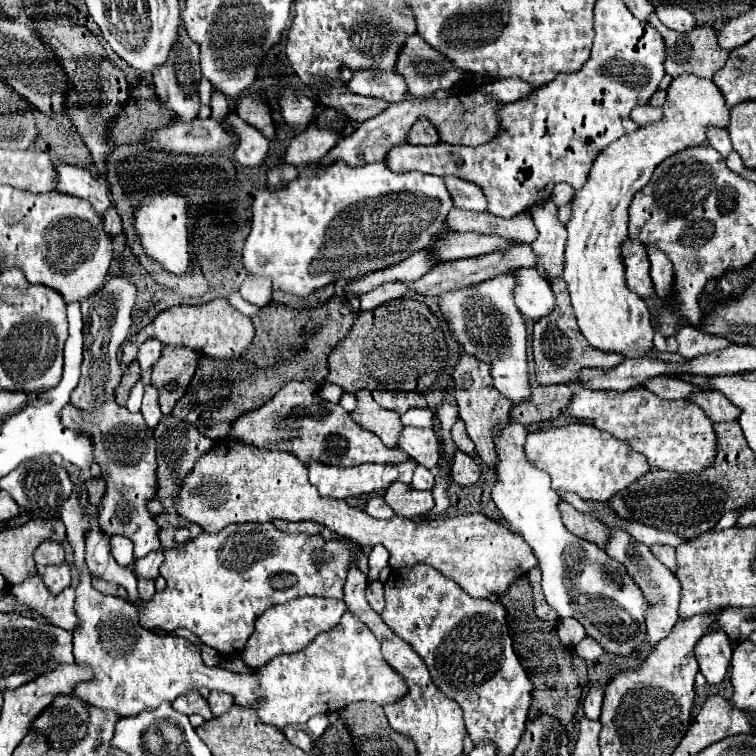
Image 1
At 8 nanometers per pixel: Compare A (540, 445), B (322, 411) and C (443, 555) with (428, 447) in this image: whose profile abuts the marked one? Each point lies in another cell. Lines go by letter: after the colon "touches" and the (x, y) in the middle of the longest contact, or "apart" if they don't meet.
A: apart
B: touches (404, 451)
C: apart

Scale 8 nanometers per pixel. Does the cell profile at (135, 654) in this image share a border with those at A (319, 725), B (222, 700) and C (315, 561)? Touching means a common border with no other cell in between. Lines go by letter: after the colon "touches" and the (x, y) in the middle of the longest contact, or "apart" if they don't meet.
A: touches (315, 715)
B: touches (223, 692)
C: touches (139, 623)

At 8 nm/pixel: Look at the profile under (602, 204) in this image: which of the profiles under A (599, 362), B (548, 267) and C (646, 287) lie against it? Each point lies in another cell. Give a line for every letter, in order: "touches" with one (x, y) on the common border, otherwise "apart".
A: touches (579, 327)
B: touches (564, 251)
C: touches (624, 273)

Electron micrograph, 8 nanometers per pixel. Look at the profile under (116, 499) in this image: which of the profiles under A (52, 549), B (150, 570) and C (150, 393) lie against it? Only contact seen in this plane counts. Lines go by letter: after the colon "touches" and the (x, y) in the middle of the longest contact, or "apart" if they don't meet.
A: apart
B: touches (148, 552)
C: touches (145, 421)

